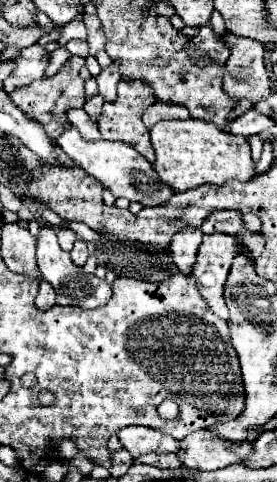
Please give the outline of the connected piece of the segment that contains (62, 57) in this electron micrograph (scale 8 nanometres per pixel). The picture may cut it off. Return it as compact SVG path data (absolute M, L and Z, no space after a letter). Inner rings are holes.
M57 48L55 52L53 52L53 56L49 58L49 66L47 66L47 70L45 70L45 78L49 78L49 76L53 76L53 74L57 74L59 72L59 68L67 62L67 58L69 58L69 52L67 52L67 48Z

